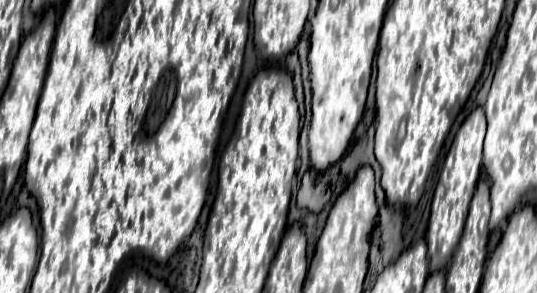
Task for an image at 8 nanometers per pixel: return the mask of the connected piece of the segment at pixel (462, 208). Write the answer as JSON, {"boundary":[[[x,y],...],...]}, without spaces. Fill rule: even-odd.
{"boundary":[[[476,107],[458,129],[452,147],[444,159],[436,191],[430,205],[430,221],[426,229],[426,243],[428,243],[428,255],[430,255],[430,269],[446,269],[458,241],[464,229],[464,221],[468,215],[468,205],[474,193],[474,187],[480,179],[480,165],[482,165],[482,141],[486,135],[486,119],[484,109]]]}

